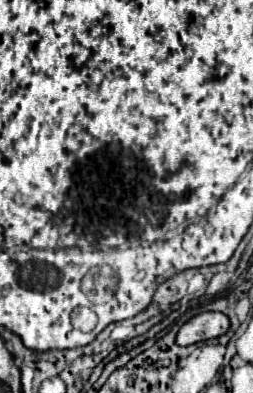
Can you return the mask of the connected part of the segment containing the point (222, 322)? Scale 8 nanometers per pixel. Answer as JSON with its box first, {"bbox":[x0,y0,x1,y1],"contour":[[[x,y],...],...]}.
{"bbox":[176,311,230,345],"contour":[[[206,311],[206,313],[194,315],[180,327],[180,331],[176,335],[176,343],[192,345],[192,343],[200,343],[206,339],[214,339],[214,337],[224,335],[228,331],[228,327],[230,327],[230,321],[224,313]]]}

